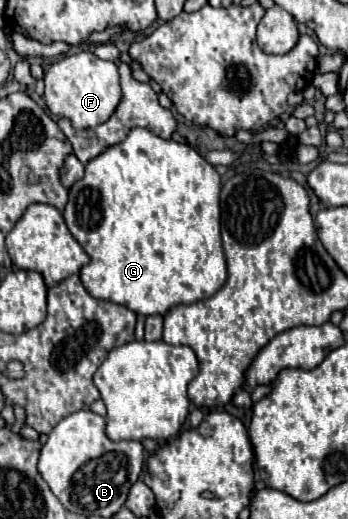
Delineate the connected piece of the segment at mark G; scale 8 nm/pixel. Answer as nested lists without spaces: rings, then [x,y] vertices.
[[[138,127],[132,129],[122,143],[108,147],[102,155],[92,159],[86,165],[84,179],[74,183],[74,187],[70,189],[70,199],[62,213],[70,233],[90,255],[90,263],[86,267],[82,267],[82,271],[80,271],[80,279],[82,279],[84,287],[90,291],[90,295],[94,295],[96,299],[102,299],[102,301],[124,305],[138,315],[162,315],[164,317],[170,309],[174,309],[178,305],[190,305],[190,303],[202,301],[204,297],[208,299],[218,289],[222,289],[228,273],[226,273],[226,257],[224,257],[222,239],[220,239],[220,189],[222,189],[222,183],[220,183],[218,171],[194,147],[190,147],[188,143],[178,143],[174,139],[162,139],[162,137],[154,135],[152,131],[138,129]]]

